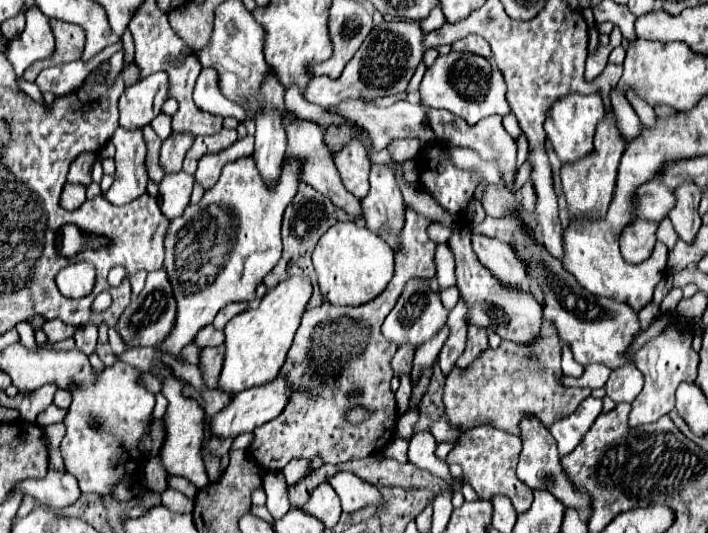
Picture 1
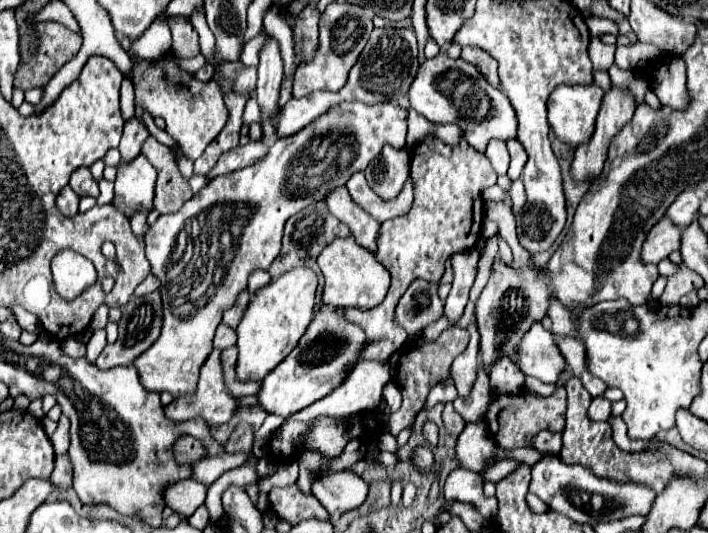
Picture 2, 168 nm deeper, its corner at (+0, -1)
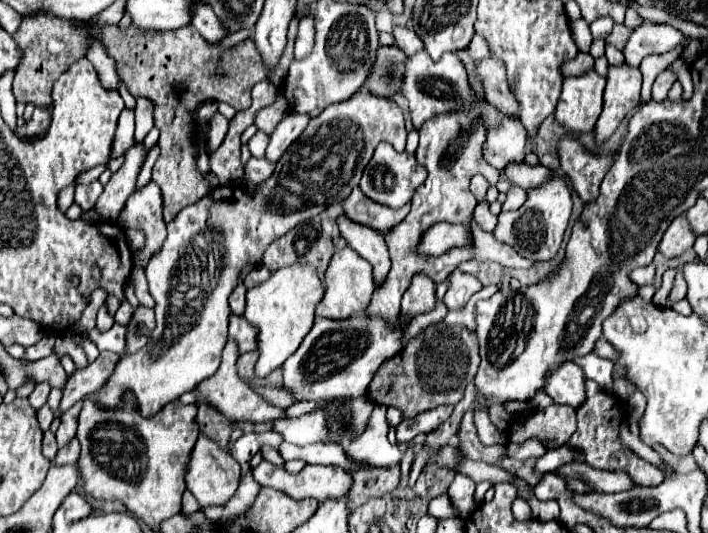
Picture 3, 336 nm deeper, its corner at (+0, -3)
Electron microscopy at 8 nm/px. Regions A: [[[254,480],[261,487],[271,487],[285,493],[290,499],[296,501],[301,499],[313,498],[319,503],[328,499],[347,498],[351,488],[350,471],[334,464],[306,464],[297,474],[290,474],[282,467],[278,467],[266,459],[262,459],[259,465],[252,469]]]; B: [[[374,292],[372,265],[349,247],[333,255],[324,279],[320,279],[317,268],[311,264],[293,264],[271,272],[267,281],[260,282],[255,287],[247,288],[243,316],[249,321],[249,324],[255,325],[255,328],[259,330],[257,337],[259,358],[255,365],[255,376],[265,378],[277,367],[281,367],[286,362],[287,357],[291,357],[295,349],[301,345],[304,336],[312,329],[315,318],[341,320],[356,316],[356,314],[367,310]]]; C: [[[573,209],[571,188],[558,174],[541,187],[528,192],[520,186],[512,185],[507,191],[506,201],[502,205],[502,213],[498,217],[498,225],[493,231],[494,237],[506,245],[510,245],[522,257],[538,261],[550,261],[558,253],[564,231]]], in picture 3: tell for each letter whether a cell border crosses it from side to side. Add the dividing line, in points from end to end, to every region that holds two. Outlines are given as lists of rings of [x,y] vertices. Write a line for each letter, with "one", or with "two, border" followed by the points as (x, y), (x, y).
A: one
B: two, border (322, 279), (324, 293), (321, 300), (315, 306), (315, 317)
C: two, border (527, 192), (526, 199), (517, 209), (502, 213)

